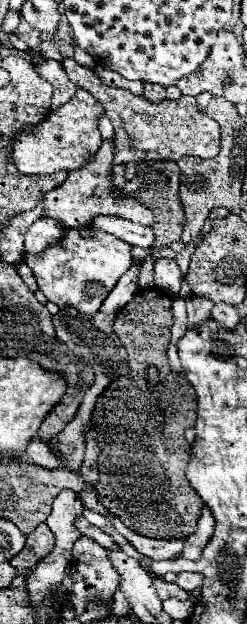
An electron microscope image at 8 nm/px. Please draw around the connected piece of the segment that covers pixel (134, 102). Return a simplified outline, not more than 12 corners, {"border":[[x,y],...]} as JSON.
{"border":[[63,59],[115,127],[113,163],[215,157],[195,97],[151,103]]}

